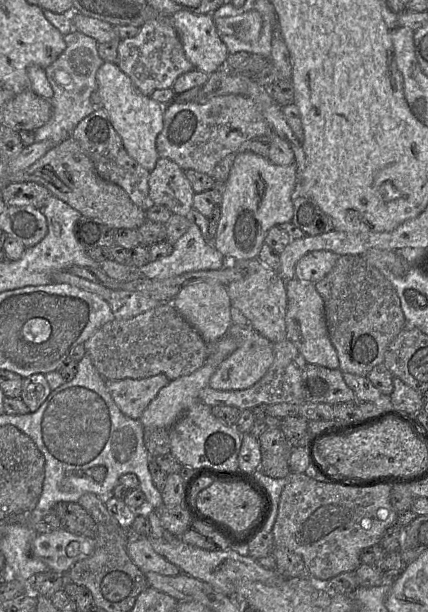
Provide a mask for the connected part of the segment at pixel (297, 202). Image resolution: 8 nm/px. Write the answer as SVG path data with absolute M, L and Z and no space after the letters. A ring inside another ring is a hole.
M295 196L291 222L310 236L316 236L333 230L331 218L317 203L304 196Z

